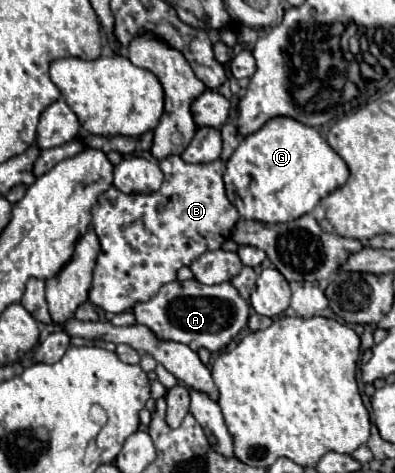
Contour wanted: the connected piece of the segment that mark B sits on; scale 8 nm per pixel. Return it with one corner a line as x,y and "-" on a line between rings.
169,156
159,162
163,168
165,180
157,192
151,194
123,194
117,188
109,188
103,192
91,214
93,214
93,230
101,242
101,252
97,256
97,266
93,272
93,288
89,292
89,300
103,308
105,312
119,314
133,308
135,302
145,302
157,294
157,290
177,280
177,272
183,266
189,266
195,258
199,258
207,250
217,250
231,236
239,214
235,206
227,200
223,188
225,162
215,160
209,164
187,164
181,156

